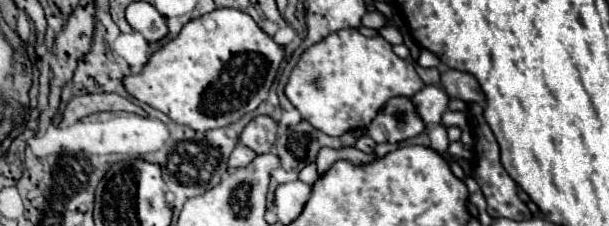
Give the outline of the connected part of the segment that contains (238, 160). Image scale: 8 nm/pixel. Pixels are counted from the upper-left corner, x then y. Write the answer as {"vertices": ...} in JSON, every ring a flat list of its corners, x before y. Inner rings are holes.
{"vertices":[[236,145,236,149,234,149,232,155,230,155,228,165,234,167,234,169,240,169,240,167,250,165,250,161,254,161,254,157,256,157,256,153,254,153,252,149,248,149,248,147,244,147,244,145]]}

